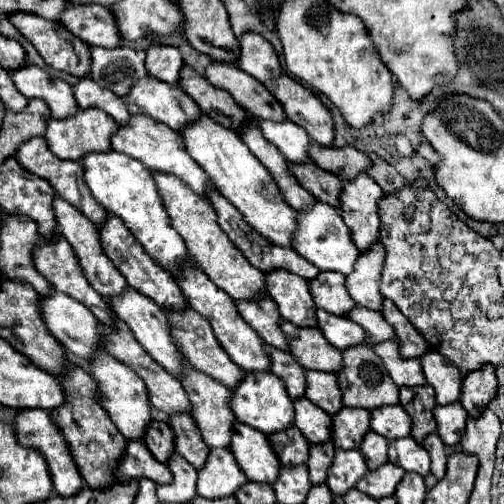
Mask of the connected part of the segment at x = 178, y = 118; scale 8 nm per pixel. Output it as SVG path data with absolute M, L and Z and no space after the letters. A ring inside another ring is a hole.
M151 75L143 77L143 81L135 81L131 93L127 93L123 101L131 115L149 115L173 131L181 131L183 125L195 121L199 115L199 107L183 89L167 85Z

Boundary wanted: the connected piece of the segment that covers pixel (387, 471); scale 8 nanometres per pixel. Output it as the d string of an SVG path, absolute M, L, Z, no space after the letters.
M387 463L387 465L383 465L383 469L375 469L375 473L369 471L367 477L363 477L363 481L359 481L359 485L355 485L355 487L379 501L379 499L395 493L395 487L403 475L405 475L405 471L399 469L399 465Z

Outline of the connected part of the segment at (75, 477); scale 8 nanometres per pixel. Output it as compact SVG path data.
M23 409L23 411L19 411L17 417L15 417L15 425L13 425L15 439L23 447L33 447L35 451L39 451L45 457L49 473L51 473L51 481L53 481L53 487L55 487L55 493L61 495L61 497L71 497L71 495L75 495L83 487L83 479L81 479L81 473L77 471L73 459L69 455L65 437L55 427L57 425L51 423L49 413L43 413L43 409L27 409L27 411Z

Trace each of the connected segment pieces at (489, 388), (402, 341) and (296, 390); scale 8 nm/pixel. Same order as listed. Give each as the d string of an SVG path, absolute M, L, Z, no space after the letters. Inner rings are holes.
M483 365L483 369L477 369L475 373L463 375L463 393L461 393L461 405L471 417L477 417L481 409L495 399L497 391L497 377L495 369L491 365Z
M383 299L381 313L387 319L387 323L391 323L391 327L395 329L395 339L399 341L401 357L413 359L413 357L421 357L427 351L427 343L423 335L407 321L407 317L403 317L403 313L395 307L395 303Z
M267 345L267 353L271 357L271 373L275 373L291 399L303 397L305 395L305 369L293 359L291 353L283 349L271 349Z

